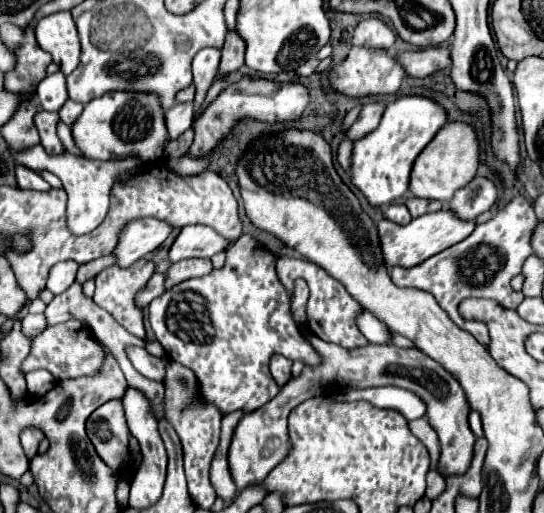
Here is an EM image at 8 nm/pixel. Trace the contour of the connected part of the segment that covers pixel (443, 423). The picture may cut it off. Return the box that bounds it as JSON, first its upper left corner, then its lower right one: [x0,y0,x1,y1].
[228,334,476,490]

